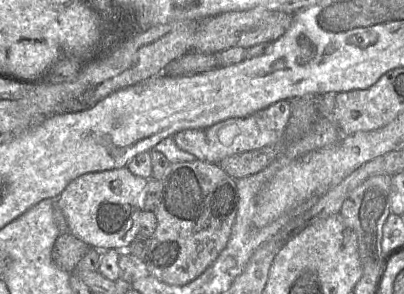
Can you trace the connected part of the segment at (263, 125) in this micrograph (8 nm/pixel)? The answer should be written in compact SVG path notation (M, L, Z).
M280 100L247 117L229 118L202 129L186 129L176 133L173 138L180 149L198 160L218 164L226 157L275 143L282 136L289 117L290 100Z

